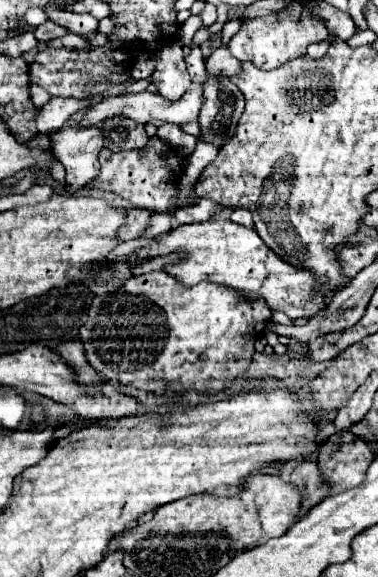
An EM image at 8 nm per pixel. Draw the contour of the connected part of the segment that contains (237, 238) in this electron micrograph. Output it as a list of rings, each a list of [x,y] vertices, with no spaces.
[[[210,219],[206,223],[190,223],[172,229],[158,237],[156,243],[136,251],[140,259],[168,255],[172,251],[186,251],[188,257],[178,263],[168,263],[164,269],[174,273],[184,285],[196,285],[200,281],[220,283],[238,289],[246,299],[264,297],[272,311],[284,311],[288,317],[314,317],[328,311],[334,291],[328,283],[318,285],[320,279],[312,269],[300,269],[280,259],[254,229],[242,227],[230,219]]]

